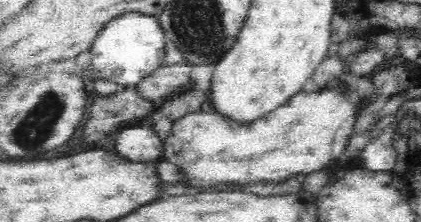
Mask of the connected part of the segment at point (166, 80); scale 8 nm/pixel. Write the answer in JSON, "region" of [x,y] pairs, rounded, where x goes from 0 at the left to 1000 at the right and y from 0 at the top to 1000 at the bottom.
{"region":[[[439,275],[404,297],[380,297],[354,351],[335,365],[325,392],[333,419],[359,450],[397,441],[416,414],[439,405],[458,369],[458,297]]]}

